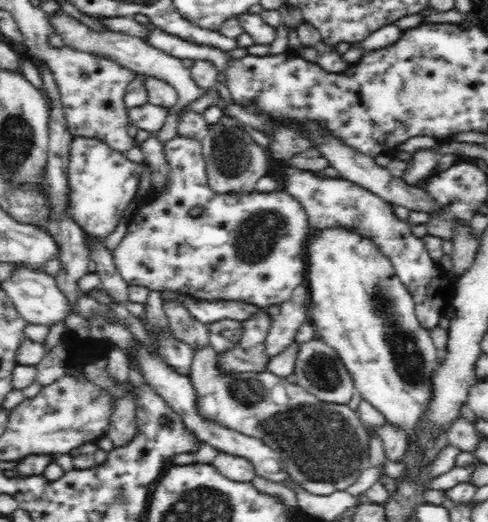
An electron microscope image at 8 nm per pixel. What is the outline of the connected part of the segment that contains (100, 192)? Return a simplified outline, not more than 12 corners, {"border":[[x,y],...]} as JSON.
{"border":[[73,136],[60,208],[104,239],[134,200],[143,163]]}

